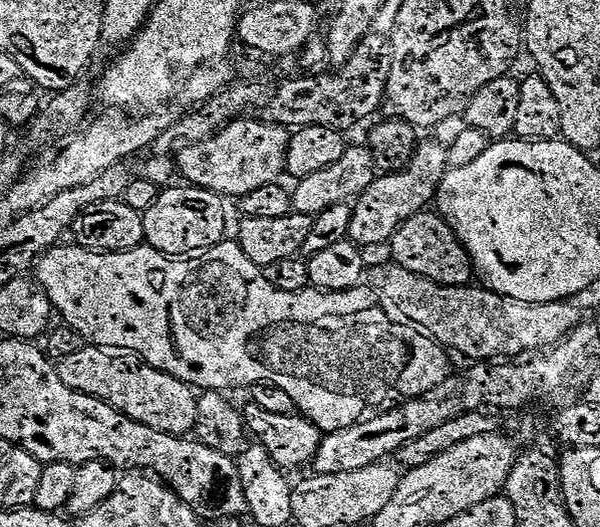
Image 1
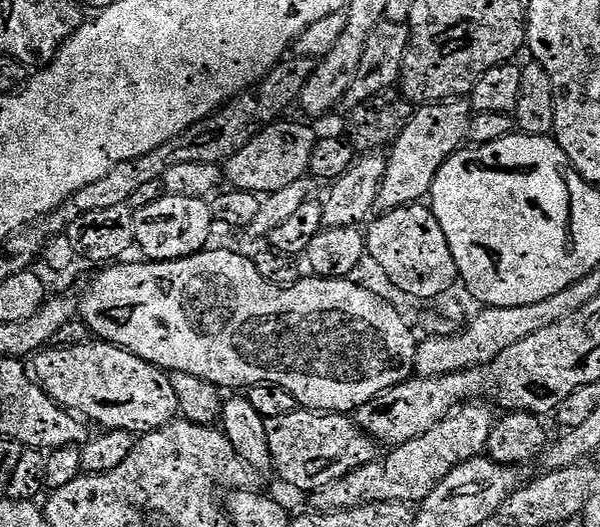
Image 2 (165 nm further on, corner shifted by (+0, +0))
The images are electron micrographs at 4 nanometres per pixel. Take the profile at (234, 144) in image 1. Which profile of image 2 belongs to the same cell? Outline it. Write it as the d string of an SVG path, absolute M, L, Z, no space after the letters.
M277 122L263 128L238 154L234 154L222 165L222 176L233 189L255 194L269 194L283 190L292 182L309 175L310 154L314 154L314 146L318 133L304 124L284 124Z

